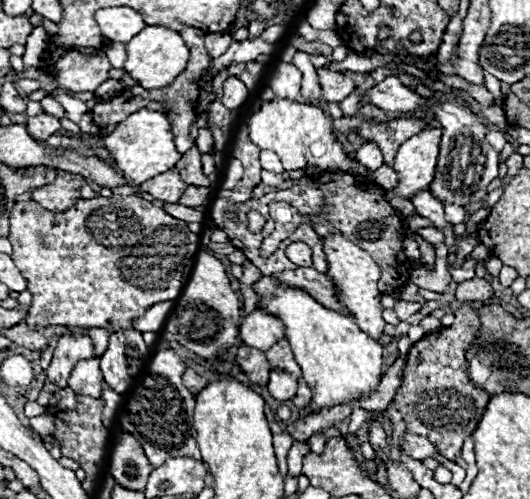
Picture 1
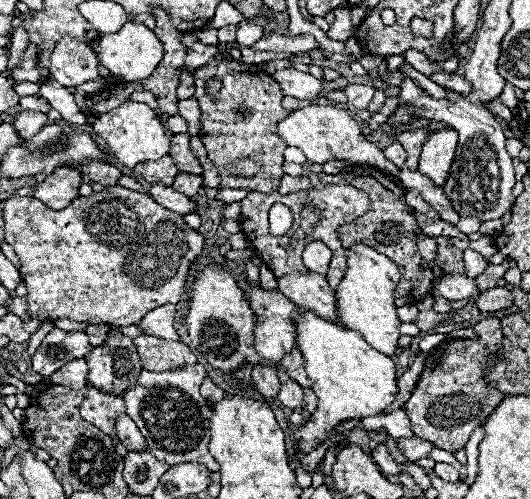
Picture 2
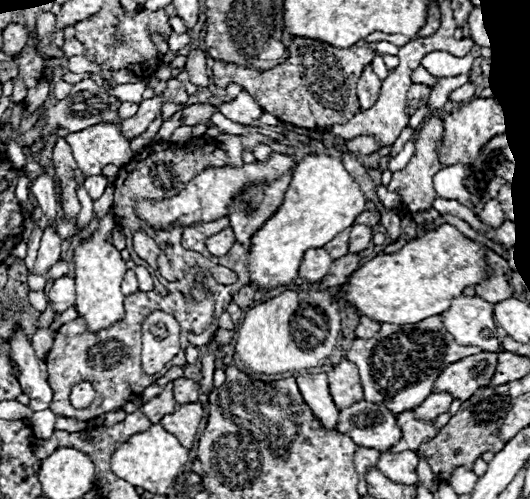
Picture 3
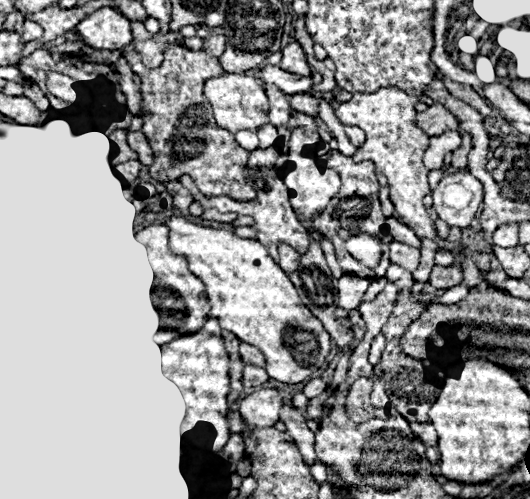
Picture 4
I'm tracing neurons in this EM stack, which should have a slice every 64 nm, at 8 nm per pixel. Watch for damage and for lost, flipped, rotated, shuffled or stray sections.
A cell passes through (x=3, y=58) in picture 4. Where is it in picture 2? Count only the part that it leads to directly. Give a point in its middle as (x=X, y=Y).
(x=74, y=62)

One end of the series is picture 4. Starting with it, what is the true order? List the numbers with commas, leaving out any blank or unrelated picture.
4, 3, 1, 2

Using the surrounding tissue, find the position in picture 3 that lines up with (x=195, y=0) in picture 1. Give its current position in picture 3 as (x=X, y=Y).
(x=6, y=452)

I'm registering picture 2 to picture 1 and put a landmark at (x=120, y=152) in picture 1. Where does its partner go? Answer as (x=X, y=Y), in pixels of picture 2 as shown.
(x=109, y=143)

